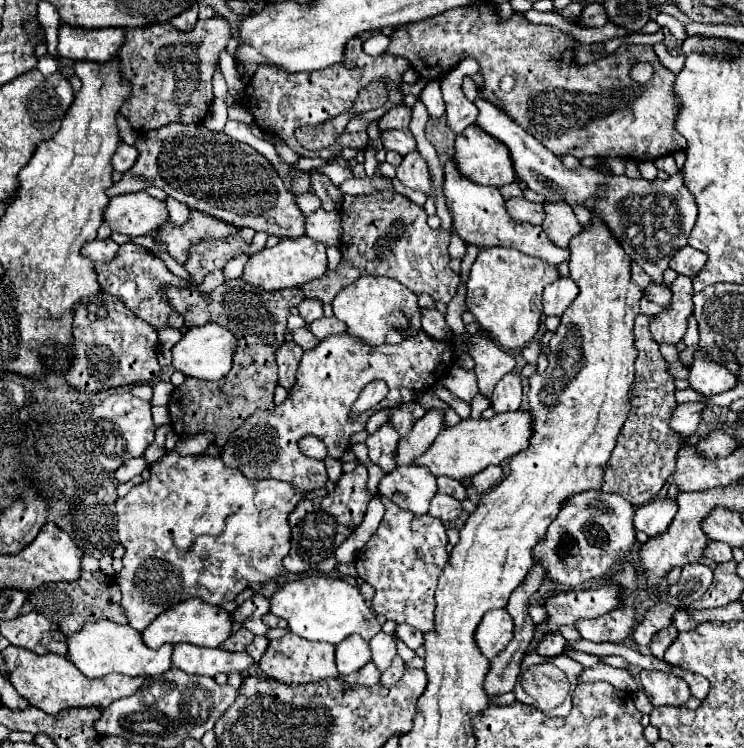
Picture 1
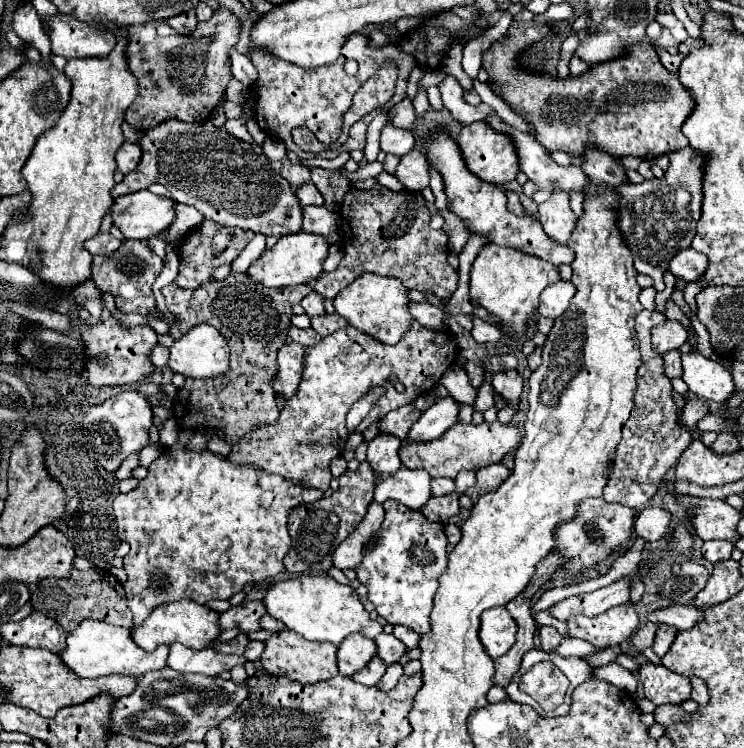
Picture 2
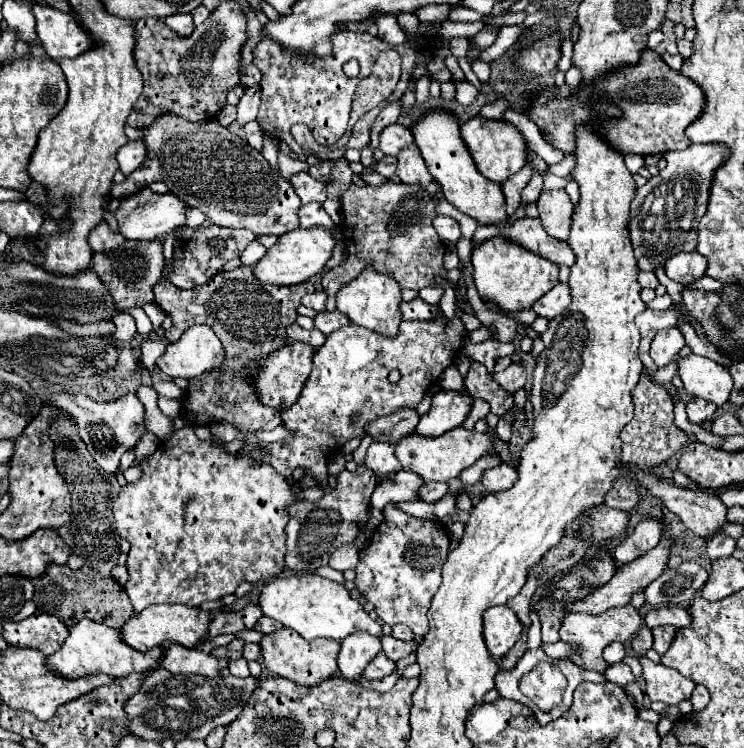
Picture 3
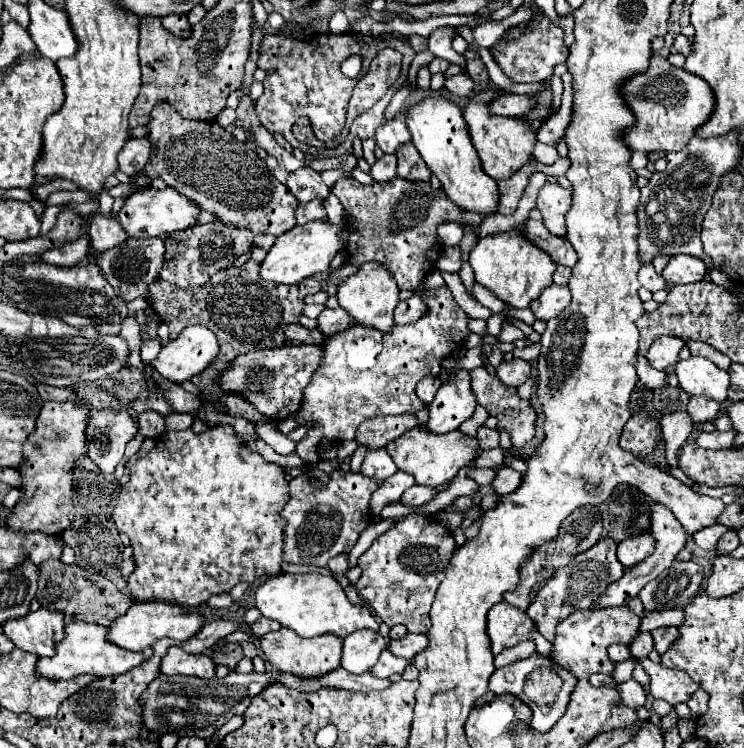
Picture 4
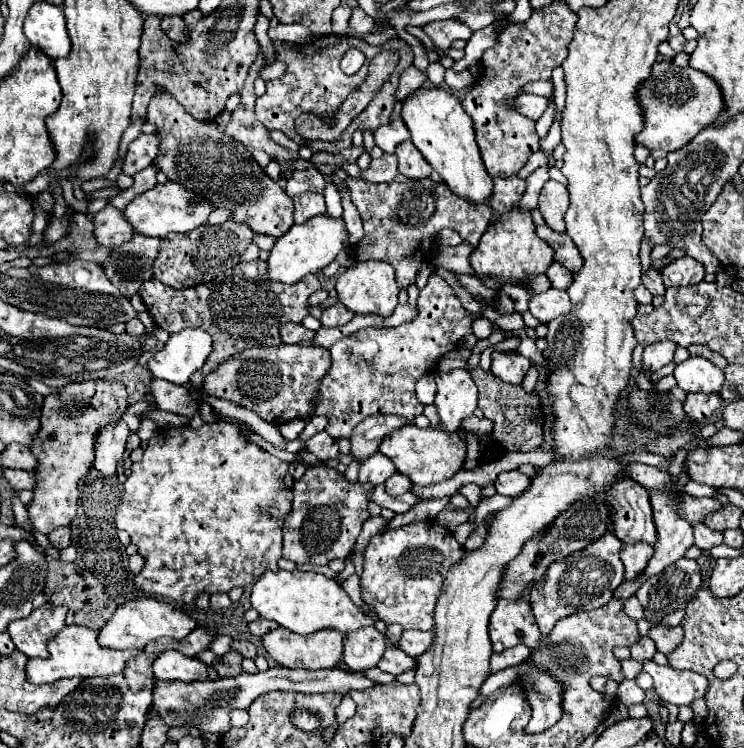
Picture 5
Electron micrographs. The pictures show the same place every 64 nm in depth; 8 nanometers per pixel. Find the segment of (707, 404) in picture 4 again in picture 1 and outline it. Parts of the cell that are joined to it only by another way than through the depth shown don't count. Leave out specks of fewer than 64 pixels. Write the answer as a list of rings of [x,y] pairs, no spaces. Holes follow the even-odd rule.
[[[702,402],[678,404],[678,408],[674,408],[672,420],[670,420],[674,432],[678,432],[682,436],[692,436],[696,432],[696,428],[698,428],[700,420],[702,420],[700,414],[702,414],[702,408],[704,406],[706,404],[702,404]]]

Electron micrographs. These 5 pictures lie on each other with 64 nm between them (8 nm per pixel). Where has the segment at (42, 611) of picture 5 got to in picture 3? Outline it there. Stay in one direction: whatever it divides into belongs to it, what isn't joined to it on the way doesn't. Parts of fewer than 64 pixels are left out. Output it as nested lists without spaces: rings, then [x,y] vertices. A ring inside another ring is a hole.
[[[36,610],[32,616],[20,622],[6,620],[2,636],[8,644],[20,648],[36,648],[48,656],[60,650],[62,640],[68,636],[68,628],[58,616],[50,616],[42,610]]]

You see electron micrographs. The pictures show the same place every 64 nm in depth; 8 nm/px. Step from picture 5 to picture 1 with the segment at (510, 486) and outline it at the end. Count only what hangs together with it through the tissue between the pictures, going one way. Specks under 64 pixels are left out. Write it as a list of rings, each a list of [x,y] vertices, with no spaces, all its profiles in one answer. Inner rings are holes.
[[[488,466],[488,468],[484,468],[482,472],[478,472],[478,474],[472,478],[472,486],[474,486],[480,494],[484,494],[484,492],[492,490],[492,488],[500,482],[500,478],[502,478],[502,468],[500,468],[500,466]]]

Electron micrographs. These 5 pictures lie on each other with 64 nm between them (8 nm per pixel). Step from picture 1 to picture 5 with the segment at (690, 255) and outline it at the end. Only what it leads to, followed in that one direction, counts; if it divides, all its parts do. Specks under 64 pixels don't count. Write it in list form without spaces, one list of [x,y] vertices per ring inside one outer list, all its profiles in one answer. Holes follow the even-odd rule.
[[[678,258],[672,260],[666,268],[662,268],[662,278],[664,278],[664,286],[690,286],[690,284],[698,284],[704,280],[704,266],[690,258]]]

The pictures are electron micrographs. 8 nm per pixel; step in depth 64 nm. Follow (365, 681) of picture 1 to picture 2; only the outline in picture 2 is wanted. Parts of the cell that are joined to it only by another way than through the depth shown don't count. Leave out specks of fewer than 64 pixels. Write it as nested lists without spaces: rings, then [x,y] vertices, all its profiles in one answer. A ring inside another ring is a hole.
[[[372,658],[370,664],[366,664],[360,672],[356,672],[356,676],[352,676],[352,680],[364,686],[376,686],[384,672],[386,672],[386,664],[380,658]]]

